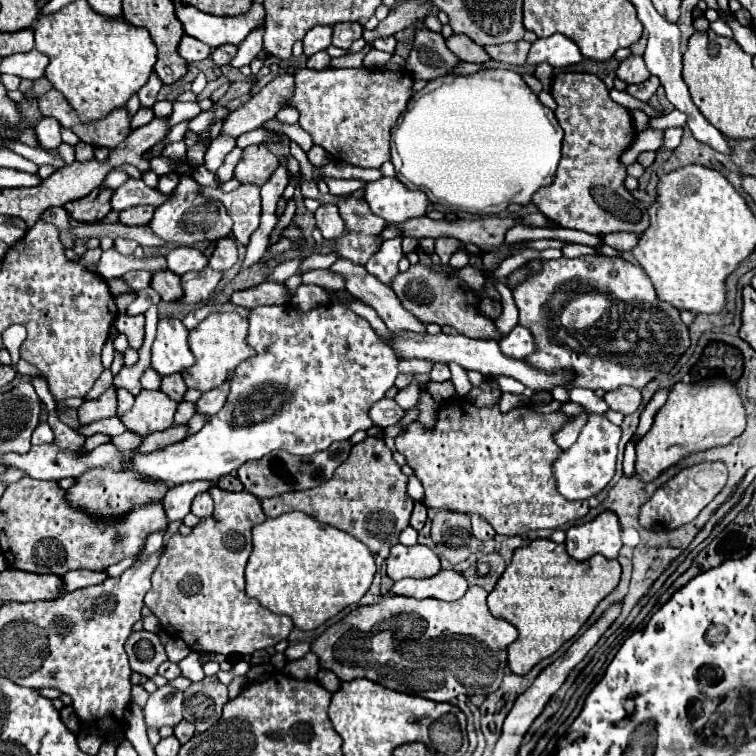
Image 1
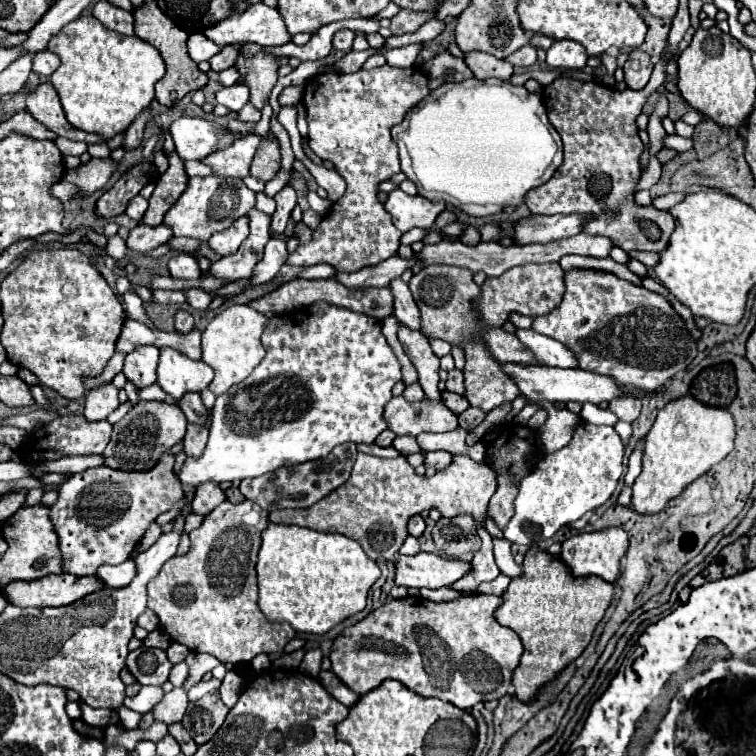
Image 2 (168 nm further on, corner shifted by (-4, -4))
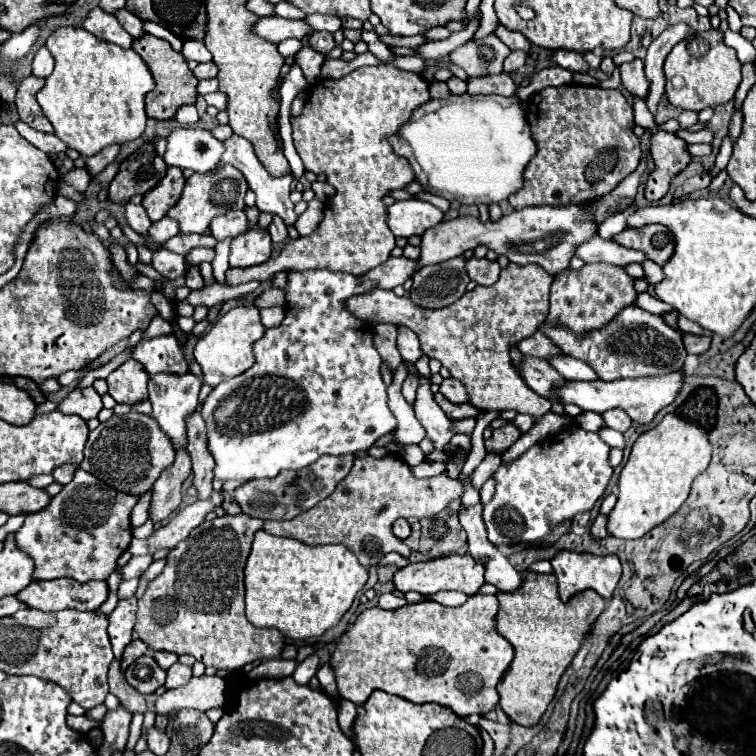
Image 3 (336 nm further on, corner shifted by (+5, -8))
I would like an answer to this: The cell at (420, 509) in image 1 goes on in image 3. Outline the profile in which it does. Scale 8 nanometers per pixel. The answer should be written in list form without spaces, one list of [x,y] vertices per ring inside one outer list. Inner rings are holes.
[[[399,518],[393,522],[393,534],[399,538],[399,540],[405,540],[409,534],[411,534],[411,528],[409,528],[409,522],[405,518]]]

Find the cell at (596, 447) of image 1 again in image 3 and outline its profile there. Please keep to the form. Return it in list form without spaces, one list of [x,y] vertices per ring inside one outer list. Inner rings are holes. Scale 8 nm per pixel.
[[[573,424],[547,436],[519,458],[501,462],[497,472],[493,472],[495,494],[483,506],[483,522],[489,542],[501,548],[547,536],[555,524],[581,512],[589,512],[603,496],[611,474],[609,446],[599,434]]]

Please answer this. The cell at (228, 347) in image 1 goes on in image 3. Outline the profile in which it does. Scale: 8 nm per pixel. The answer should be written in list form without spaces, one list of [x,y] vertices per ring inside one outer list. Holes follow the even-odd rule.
[[[237,306],[231,308],[225,316],[221,316],[209,332],[205,332],[195,344],[195,362],[203,370],[203,382],[211,384],[213,388],[229,378],[243,374],[247,368],[255,364],[253,344],[265,334],[265,326],[259,318],[257,306]]]

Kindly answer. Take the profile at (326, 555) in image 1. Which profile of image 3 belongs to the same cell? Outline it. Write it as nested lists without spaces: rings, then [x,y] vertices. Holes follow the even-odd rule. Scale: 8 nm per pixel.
[[[259,530],[245,564],[245,614],[257,628],[277,628],[287,638],[321,636],[351,608],[369,574],[343,544],[307,546]]]

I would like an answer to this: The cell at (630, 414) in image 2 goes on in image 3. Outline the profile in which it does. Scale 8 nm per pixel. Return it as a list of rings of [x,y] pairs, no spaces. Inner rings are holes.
[[[609,410],[609,412],[605,412],[605,414],[603,414],[603,420],[605,420],[605,424],[607,424],[609,428],[619,430],[619,432],[625,432],[625,430],[631,426],[629,416],[627,416],[625,412],[621,412],[621,410]]]

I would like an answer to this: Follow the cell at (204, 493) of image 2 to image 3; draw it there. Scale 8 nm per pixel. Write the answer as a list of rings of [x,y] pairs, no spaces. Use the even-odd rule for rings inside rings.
[[[199,412],[191,414],[187,420],[187,440],[187,452],[193,462],[193,484],[199,492],[199,498],[205,500],[213,492],[213,456],[209,456],[205,420]]]

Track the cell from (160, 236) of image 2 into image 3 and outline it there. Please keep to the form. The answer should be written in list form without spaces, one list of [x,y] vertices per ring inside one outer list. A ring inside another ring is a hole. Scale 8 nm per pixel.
[[[169,216],[153,222],[153,226],[149,228],[149,236],[151,236],[155,242],[167,242],[169,238],[177,236],[179,232],[181,232],[181,230],[179,230],[177,222],[175,222],[173,218],[169,218]]]

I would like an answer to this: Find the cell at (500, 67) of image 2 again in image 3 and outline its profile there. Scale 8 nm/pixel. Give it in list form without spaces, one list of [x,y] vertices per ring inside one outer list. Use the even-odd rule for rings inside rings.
[[[499,74],[499,76],[483,76],[483,78],[471,78],[467,82],[469,94],[501,94],[501,96],[513,96],[517,86],[511,80],[509,74]]]

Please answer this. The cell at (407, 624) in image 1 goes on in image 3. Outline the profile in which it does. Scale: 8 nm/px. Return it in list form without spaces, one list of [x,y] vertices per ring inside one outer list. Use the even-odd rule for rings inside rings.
[[[497,594],[471,596],[463,606],[457,608],[447,608],[437,602],[423,600],[419,604],[407,604],[397,610],[371,608],[361,612],[349,630],[339,638],[331,656],[331,666],[337,674],[337,690],[341,698],[351,700],[353,704],[363,704],[373,690],[385,690],[409,702],[435,702],[447,706],[463,718],[471,714],[485,716],[487,712],[495,710],[499,700],[497,684],[513,660],[513,646],[497,632],[497,612]]]

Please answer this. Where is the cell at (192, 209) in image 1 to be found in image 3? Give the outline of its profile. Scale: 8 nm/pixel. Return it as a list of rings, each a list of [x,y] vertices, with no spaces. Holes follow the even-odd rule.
[[[221,164],[215,172],[209,172],[209,174],[197,174],[195,172],[185,182],[183,194],[181,194],[179,202],[169,210],[169,216],[179,222],[183,234],[189,234],[189,232],[203,234],[217,214],[225,214],[229,210],[243,210],[245,208],[243,198],[245,198],[247,188],[249,186],[247,186],[245,176],[241,176],[241,172],[237,172],[237,168],[233,168],[231,164]]]

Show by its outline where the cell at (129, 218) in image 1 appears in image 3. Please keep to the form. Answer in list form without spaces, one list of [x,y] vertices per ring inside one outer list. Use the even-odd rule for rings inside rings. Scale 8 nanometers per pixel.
[[[171,166],[165,178],[143,196],[143,206],[153,222],[161,220],[169,212],[169,208],[179,202],[183,186],[185,186],[185,178],[181,170]]]

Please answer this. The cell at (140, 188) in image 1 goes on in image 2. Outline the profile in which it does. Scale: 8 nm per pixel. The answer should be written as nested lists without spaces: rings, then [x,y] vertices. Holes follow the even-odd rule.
[[[138,194],[138,196],[134,196],[134,200],[130,200],[130,204],[128,204],[128,208],[126,208],[126,214],[128,214],[130,218],[134,218],[134,220],[140,220],[140,216],[144,214],[146,208],[148,208],[148,200]]]

